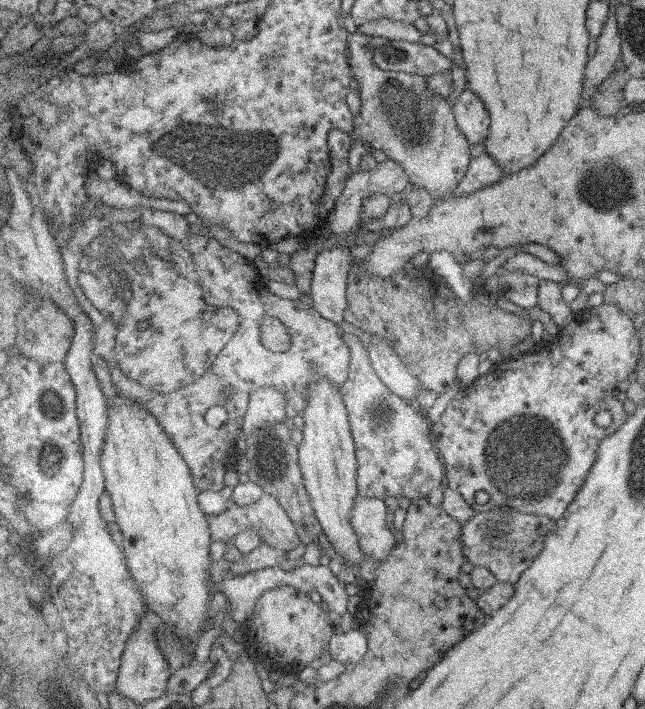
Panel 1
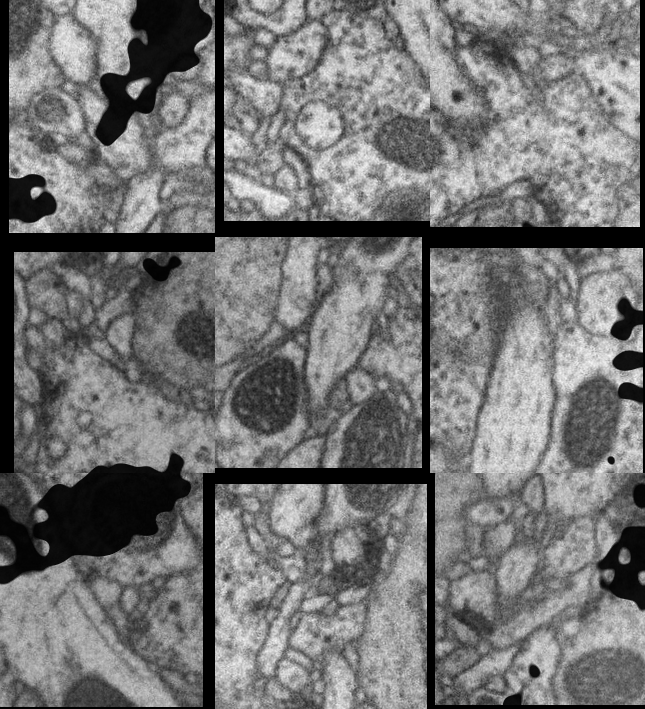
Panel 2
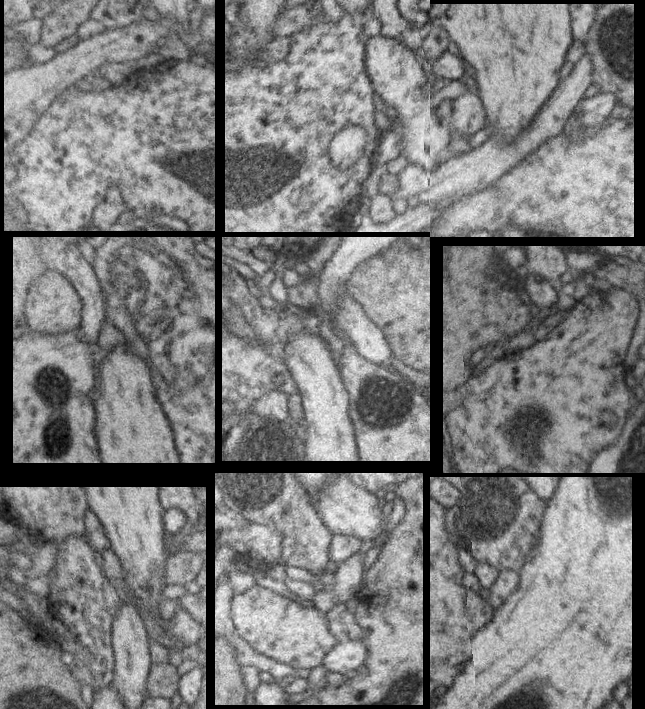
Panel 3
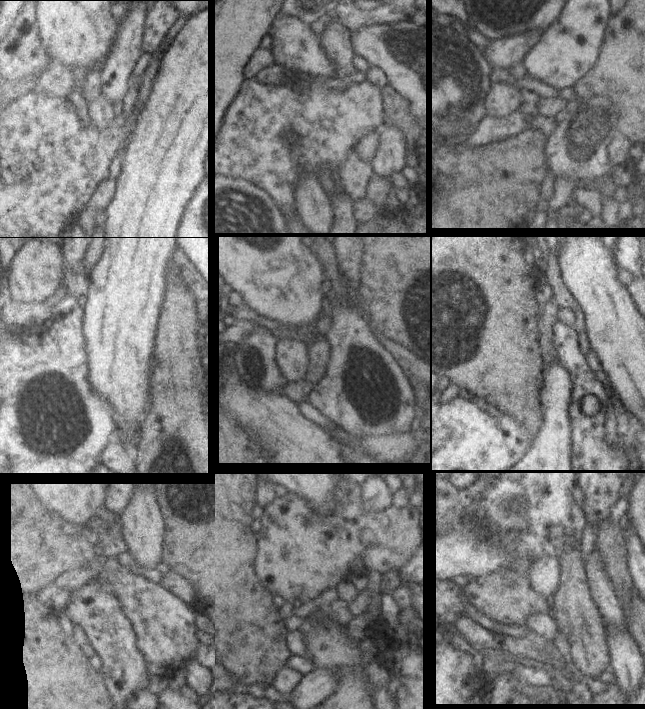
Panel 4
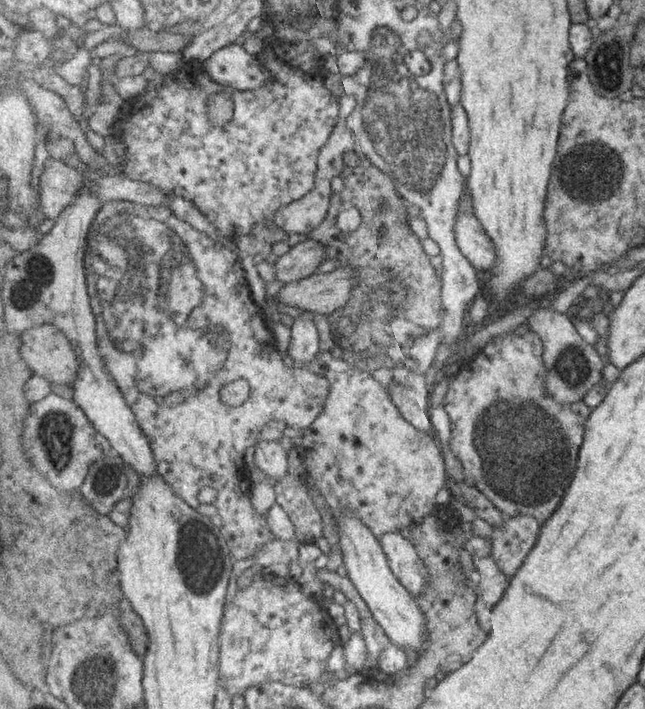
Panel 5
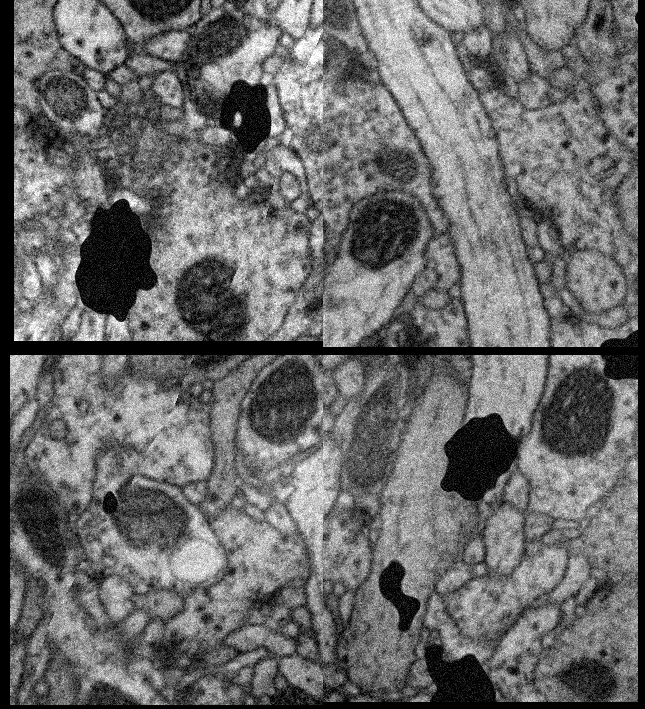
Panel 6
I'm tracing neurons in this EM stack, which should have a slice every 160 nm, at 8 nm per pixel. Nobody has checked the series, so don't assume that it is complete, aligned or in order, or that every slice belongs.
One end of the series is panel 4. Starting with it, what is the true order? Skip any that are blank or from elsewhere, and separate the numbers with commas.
4, 6, 2, 3, 1, 5

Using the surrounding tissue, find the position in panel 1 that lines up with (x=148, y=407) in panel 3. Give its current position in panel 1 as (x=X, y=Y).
(x=145, y=403)

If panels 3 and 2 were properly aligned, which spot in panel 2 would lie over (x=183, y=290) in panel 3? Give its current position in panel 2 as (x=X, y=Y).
(x=468, y=297)

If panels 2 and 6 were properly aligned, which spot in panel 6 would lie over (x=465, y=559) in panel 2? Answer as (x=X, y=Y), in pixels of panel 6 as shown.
(x=448, y=564)

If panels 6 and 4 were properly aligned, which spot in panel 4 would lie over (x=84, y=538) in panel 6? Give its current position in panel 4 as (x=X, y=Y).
(x=579, y=546)

